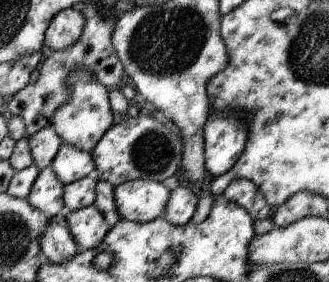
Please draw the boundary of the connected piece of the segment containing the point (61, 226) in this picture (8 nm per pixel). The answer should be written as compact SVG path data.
M62 215L50 218L46 234L39 240L43 255L48 262L60 264L72 258L80 250L71 235L70 228Z

